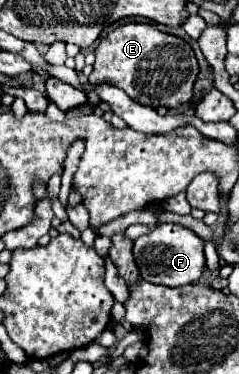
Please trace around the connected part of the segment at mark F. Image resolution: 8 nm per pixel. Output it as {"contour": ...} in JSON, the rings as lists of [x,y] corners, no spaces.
{"contour":[[[158,223],[148,235],[138,237],[134,241],[134,259],[144,281],[166,287],[182,287],[194,283],[200,279],[206,267],[204,241],[194,231],[174,223]]]}

